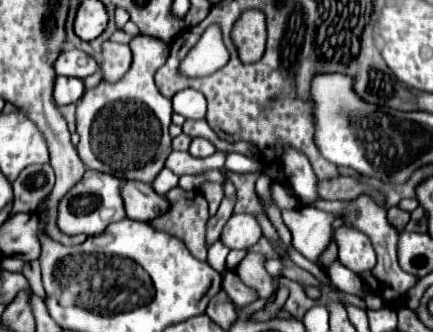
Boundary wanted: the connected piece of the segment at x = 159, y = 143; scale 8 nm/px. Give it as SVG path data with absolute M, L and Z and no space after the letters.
M145 35L133 37L129 41L129 47L133 51L133 63L131 69L125 73L125 77L119 79L117 83L99 83L77 101L75 119L77 119L77 133L81 137L77 145L77 153L87 169L109 173L117 179L135 179L141 183L153 183L153 179L165 167L165 159L171 153L169 125L171 125L173 109L171 109L171 101L159 93L154 81L155 71L167 61L169 47L163 41Z

